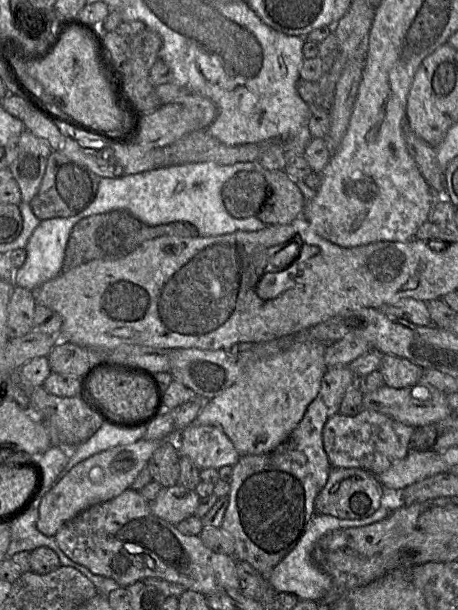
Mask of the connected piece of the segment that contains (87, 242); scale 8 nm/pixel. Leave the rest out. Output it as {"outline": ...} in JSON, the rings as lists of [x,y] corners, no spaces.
{"outline":[[[113,210],[90,215],[81,219],[73,227],[62,265],[62,273],[94,259],[110,259],[125,256],[146,240],[160,236],[194,237],[197,230],[189,222],[170,222],[160,225],[148,225],[126,210]]]}

